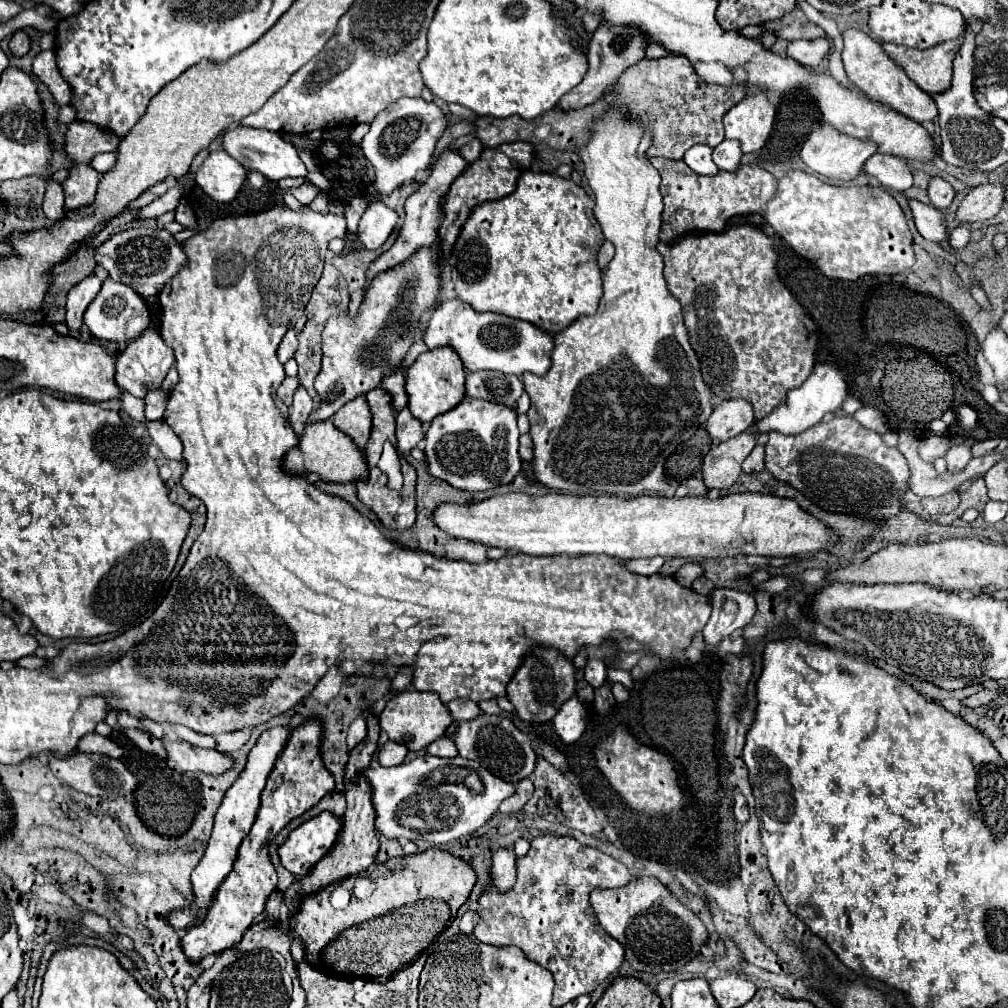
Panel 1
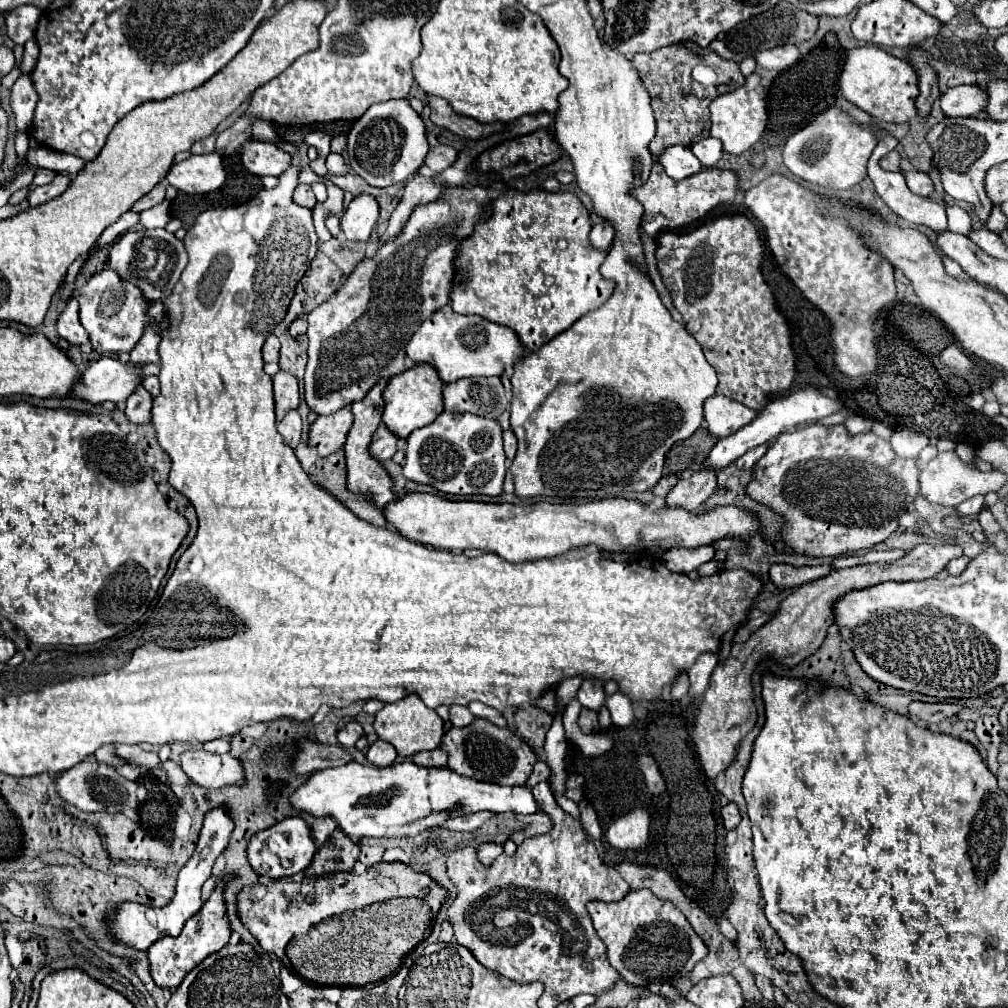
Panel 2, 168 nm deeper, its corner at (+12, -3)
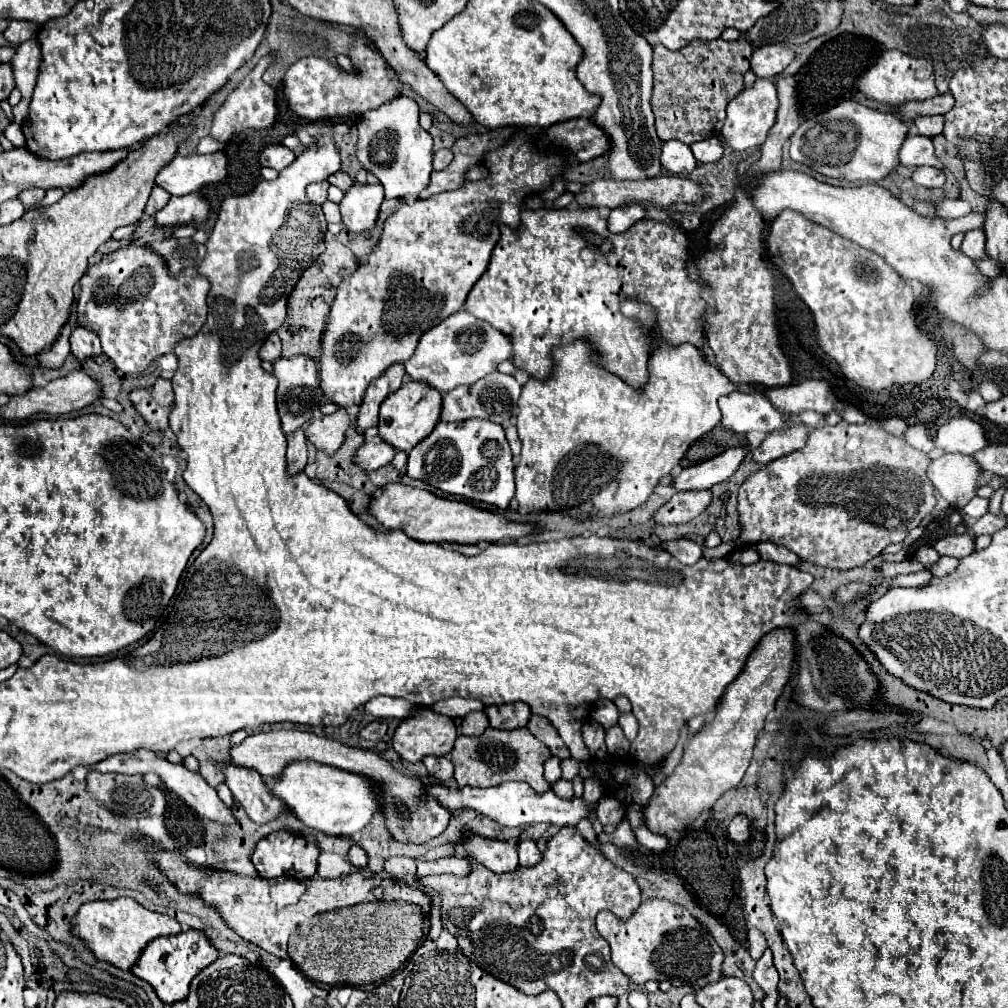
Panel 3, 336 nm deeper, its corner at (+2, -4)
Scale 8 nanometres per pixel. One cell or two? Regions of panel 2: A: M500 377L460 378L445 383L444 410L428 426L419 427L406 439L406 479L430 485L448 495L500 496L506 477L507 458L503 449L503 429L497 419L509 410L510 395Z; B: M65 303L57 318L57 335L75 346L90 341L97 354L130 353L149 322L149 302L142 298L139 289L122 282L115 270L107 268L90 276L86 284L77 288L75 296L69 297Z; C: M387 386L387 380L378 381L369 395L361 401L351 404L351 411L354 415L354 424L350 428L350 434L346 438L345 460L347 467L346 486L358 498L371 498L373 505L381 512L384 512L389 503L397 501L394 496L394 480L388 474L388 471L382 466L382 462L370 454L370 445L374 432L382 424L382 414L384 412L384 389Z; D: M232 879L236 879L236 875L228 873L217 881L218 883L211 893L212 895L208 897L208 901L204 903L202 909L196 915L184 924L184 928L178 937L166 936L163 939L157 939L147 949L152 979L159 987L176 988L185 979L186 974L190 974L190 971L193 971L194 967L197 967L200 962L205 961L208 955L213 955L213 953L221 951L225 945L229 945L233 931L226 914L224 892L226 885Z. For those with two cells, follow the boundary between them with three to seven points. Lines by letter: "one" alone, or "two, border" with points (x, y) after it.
A: two, border (445, 411), (473, 412), (496, 420)
B: two, border (74, 296), (78, 301), (79, 322), (88, 335), (89, 340)
C: one
D: one

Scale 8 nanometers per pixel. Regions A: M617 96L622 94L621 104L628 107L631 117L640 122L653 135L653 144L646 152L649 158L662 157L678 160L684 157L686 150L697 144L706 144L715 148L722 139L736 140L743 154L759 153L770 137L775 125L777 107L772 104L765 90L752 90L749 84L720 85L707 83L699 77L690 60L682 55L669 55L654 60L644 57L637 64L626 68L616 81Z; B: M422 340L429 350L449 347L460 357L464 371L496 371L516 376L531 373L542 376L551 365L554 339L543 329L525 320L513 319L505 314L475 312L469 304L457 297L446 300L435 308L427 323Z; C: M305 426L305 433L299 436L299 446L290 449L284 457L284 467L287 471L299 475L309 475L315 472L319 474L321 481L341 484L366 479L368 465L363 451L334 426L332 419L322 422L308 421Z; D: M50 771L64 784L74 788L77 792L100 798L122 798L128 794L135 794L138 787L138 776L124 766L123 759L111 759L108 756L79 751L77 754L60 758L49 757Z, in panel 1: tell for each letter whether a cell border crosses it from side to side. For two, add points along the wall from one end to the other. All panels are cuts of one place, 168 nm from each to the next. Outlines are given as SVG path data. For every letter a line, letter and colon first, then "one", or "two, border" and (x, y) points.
A: two, border (752, 90), (722, 117), (725, 138)
B: one
C: one
D: one

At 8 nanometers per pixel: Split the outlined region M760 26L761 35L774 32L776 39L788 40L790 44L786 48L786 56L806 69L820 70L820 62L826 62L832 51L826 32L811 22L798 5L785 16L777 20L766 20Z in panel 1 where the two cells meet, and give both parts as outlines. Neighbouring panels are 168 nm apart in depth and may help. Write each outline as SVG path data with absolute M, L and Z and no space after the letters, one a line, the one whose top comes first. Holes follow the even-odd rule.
M798 5L785 16L781 16L777 20L766 20L760 26L762 27L761 35L774 32L776 39L788 40L788 42L826 37L826 32L817 24L811 22Z
M826 37L810 39L799 39L789 42L786 48L786 56L796 60L806 69L820 70L820 62L828 60L829 53L832 51L830 40Z

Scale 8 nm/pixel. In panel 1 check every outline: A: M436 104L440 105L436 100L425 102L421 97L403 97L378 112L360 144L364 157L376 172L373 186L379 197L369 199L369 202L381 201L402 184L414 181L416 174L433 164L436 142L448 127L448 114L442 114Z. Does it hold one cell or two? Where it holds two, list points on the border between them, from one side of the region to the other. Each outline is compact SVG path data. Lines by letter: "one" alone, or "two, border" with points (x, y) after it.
A: one

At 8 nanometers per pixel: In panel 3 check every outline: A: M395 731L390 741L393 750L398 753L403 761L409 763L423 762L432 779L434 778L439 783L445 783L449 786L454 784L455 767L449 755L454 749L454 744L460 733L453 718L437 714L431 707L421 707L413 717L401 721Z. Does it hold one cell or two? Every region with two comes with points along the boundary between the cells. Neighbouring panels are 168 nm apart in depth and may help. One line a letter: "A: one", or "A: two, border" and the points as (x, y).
A: two, border (448, 755), (428, 755), (422, 761)

